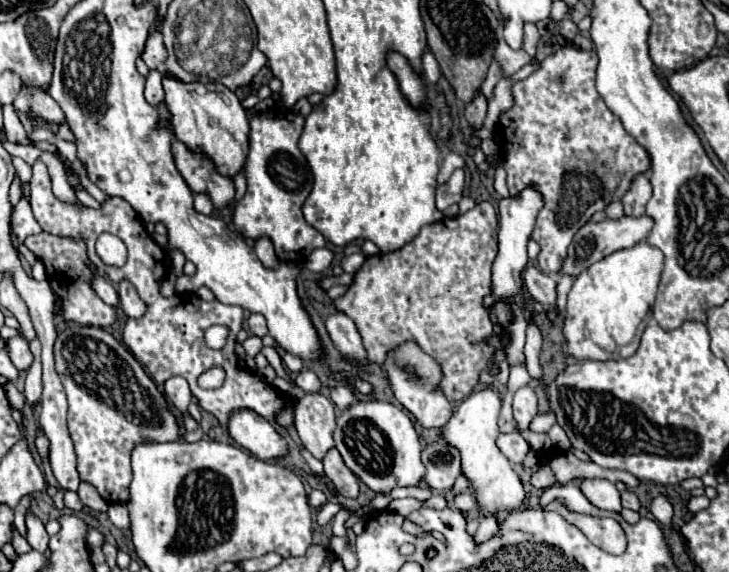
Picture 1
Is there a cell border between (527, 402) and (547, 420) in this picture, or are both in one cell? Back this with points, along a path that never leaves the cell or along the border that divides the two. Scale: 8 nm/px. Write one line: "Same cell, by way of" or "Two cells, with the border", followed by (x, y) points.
Two cells, with the border (528, 429), (529, 424), (532, 422), (532, 419), (534, 419), (534, 417), (536, 417), (536, 415), (539, 415), (541, 412)

